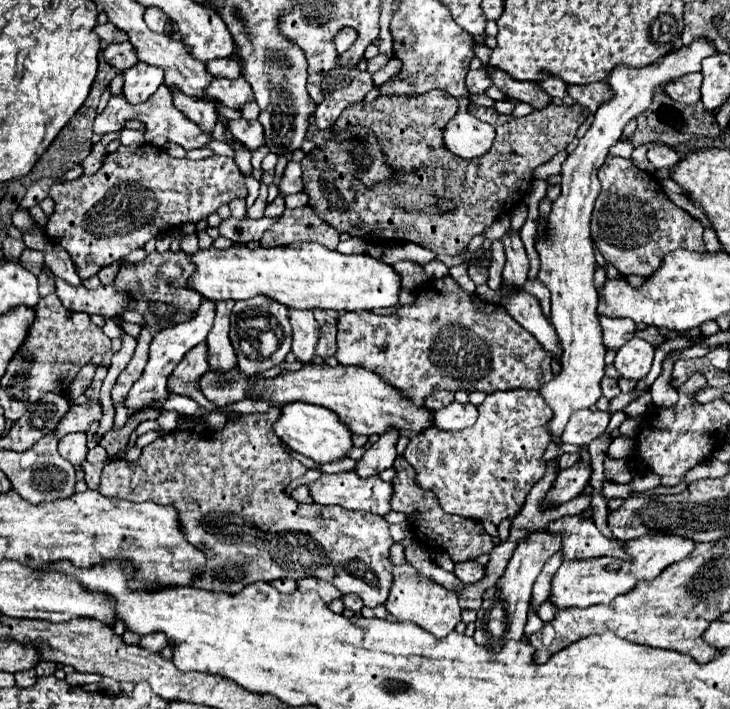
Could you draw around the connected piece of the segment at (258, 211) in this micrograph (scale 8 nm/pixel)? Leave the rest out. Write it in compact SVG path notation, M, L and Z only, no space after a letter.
M255 179L260 183L261 187L255 203L247 209L247 215L250 219L259 219L264 216L264 210L267 205L268 187L262 183L261 179Z

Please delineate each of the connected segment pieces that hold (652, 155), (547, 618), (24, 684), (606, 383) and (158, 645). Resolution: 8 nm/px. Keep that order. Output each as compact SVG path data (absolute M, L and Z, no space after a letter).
M656 144L656 146L652 146L652 148L648 150L646 158L648 158L648 162L650 162L656 170L660 170L660 168L670 168L670 166L674 166L674 164L680 160L680 156L676 154L676 150L672 150L668 144Z
M546 600L546 602L538 608L538 612L536 612L536 614L538 614L544 622L552 622L552 620L554 620L554 616L556 616L556 610L558 610L558 608L556 608L550 600Z
M34 668L16 672L16 686L20 686L20 688L28 688L28 686L32 686L32 684L36 682L36 678L38 678L38 676L36 676Z
M604 376L604 378L602 378L602 394L604 394L608 400L616 398L616 396L620 394L618 380L616 380L616 378L608 378L608 376Z
M162 632L142 636L142 640L140 640L140 648L146 648L150 652L160 652L166 644L168 644L168 638Z

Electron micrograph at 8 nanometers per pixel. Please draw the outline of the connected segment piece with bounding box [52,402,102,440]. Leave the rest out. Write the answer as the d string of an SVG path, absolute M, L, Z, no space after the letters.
M72 404L68 414L58 422L58 428L52 432L58 440L62 440L70 432L84 432L84 428L92 420L100 420L102 408L100 404Z

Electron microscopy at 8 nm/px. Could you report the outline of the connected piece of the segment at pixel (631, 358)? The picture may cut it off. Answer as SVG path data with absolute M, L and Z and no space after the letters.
M632 338L616 352L614 366L622 378L640 380L650 372L652 358L654 358L654 346L640 338Z

